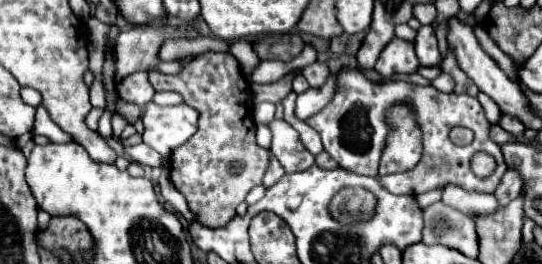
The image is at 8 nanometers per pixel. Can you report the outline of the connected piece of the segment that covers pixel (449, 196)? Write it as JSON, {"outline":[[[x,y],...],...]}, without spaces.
{"outline":[[[458,186],[444,188],[442,202],[446,206],[460,210],[462,214],[466,214],[470,218],[478,218],[478,216],[492,214],[498,210],[498,202],[492,194],[472,194],[472,192],[460,190]]]}

